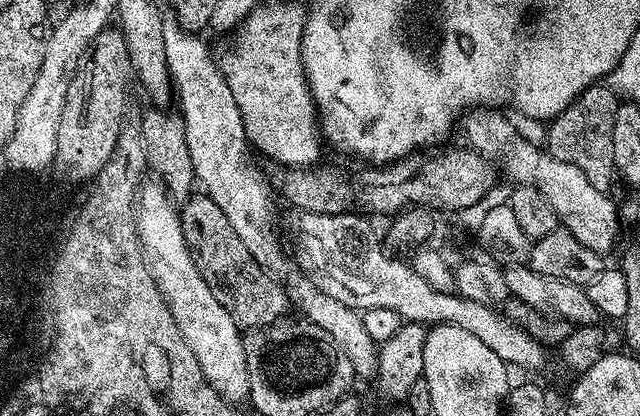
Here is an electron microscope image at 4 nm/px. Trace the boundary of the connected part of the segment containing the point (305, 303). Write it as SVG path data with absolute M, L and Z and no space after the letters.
M163 17L163 32L164 54L167 56L172 90L176 95L176 102L178 98L179 104L182 105L180 117L184 124L184 136L188 140L188 156L192 156L192 168L201 193L207 194L220 208L220 212L224 212L224 217L227 218L228 224L232 224L236 236L240 236L244 248L252 252L252 260L256 260L256 264L260 264L262 271L285 290L296 310L298 306L299 312L302 313L299 315L311 326L319 326L321 330L328 332L331 342L336 343L339 350L344 352L344 356L348 356L348 360L352 360L355 379L373 379L378 372L379 343L374 342L372 336L368 336L361 313L348 304L340 304L340 300L332 300L332 296L328 296L325 292L320 292L320 288L316 288L316 284L312 284L312 280L304 276L302 269L288 253L287 247L284 244L282 247L283 237L281 240L277 228L274 227L274 202L270 199L270 190L262 183L261 176L250 167L250 162L246 159L248 143L240 108L236 108L232 88L228 88L216 58L210 55L209 48L201 42L203 39L197 34L189 34L179 24L177 17Z

